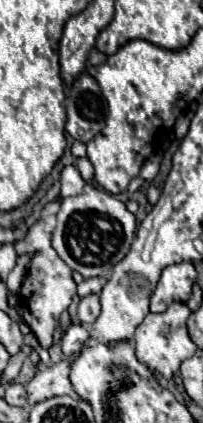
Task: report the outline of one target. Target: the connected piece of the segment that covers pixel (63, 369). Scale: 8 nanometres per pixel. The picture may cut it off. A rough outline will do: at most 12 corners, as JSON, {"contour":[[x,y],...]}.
{"contour":[[70,356],[58,364],[42,364],[26,386],[30,406],[72,392]]}

